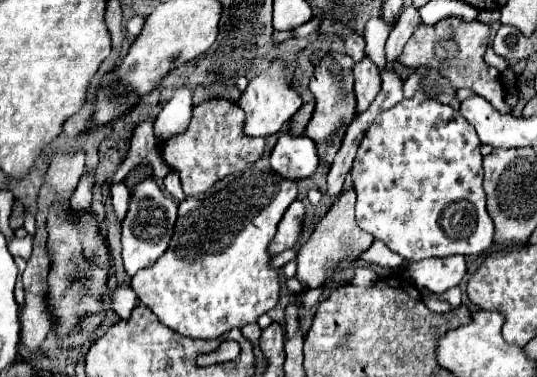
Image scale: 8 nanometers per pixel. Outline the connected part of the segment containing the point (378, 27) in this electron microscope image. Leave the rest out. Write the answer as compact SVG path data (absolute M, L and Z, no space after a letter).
M370 18L364 26L364 40L366 40L366 56L382 68L384 62L384 44L390 34L390 26L382 22L382 18Z

